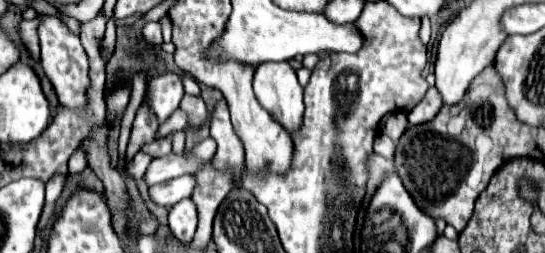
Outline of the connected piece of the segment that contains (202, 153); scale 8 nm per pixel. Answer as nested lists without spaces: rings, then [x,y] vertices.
[[[209,138],[195,144],[191,150],[185,150],[183,154],[167,154],[161,158],[153,158],[145,172],[145,180],[149,186],[173,180],[183,174],[197,174],[205,162],[209,162],[215,154],[215,142]]]

